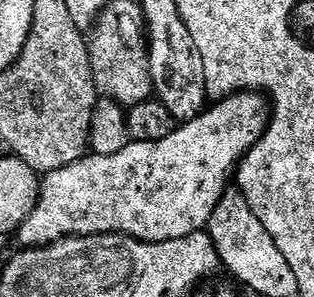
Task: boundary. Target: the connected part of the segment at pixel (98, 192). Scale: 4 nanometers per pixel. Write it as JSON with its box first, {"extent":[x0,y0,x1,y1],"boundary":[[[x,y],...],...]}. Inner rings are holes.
{"extent":[18,93,270,248],"boundary":[[[263,93],[232,94],[209,105],[193,122],[177,125],[173,133],[162,140],[132,140],[110,156],[89,153],[66,168],[43,175],[40,199],[18,231],[19,245],[24,248],[48,246],[59,238],[77,238],[87,234],[128,234],[139,242],[165,242],[201,233],[207,227],[218,200],[229,189],[240,161],[268,131],[269,121],[270,102]]]}

